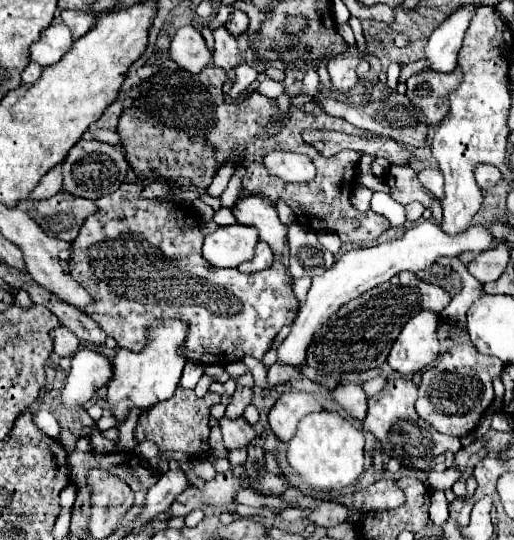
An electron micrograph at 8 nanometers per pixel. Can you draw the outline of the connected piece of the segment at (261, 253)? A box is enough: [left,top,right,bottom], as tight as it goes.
[239,241,275,273]

